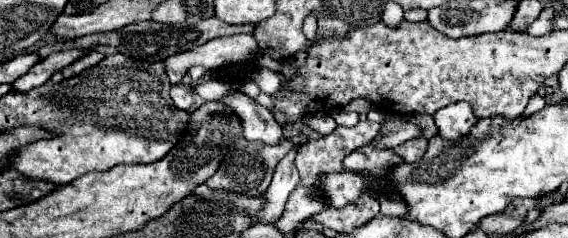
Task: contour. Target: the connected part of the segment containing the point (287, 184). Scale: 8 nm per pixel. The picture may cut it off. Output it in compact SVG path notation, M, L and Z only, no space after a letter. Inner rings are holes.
M296 148L290 150L276 166L274 170L274 178L266 190L266 206L260 212L260 222L276 222L276 218L282 214L282 208L290 196L290 192L294 192L294 186L298 186L300 176L298 170L294 166L294 158L296 158Z

